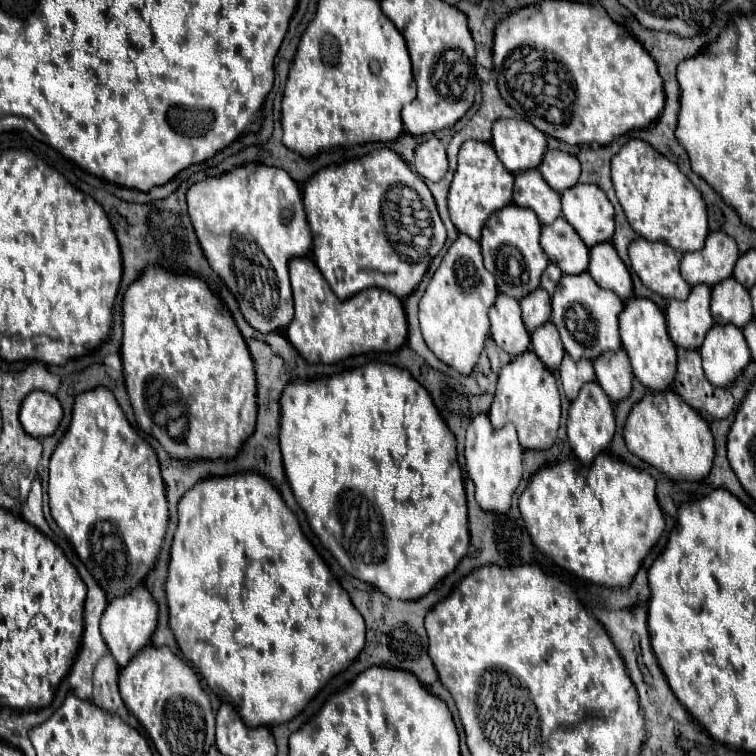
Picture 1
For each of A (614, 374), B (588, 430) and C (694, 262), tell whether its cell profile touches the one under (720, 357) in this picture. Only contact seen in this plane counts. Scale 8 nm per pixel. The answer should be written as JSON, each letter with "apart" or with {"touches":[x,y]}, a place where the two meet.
{"A":"apart","B":"apart","C":"apart"}

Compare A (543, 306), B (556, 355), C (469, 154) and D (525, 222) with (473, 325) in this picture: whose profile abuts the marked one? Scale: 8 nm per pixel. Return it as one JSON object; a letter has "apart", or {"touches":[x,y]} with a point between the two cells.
{"A":"apart","B":"apart","C":{"touches":[469,236]},"D":{"touches":[486,268]}}

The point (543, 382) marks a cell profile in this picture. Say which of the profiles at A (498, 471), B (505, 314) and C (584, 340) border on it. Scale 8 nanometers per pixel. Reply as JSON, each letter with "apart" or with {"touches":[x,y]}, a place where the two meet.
{"A":{"touches":[503,426]},"B":{"touches":[521,353]},"C":"apart"}

